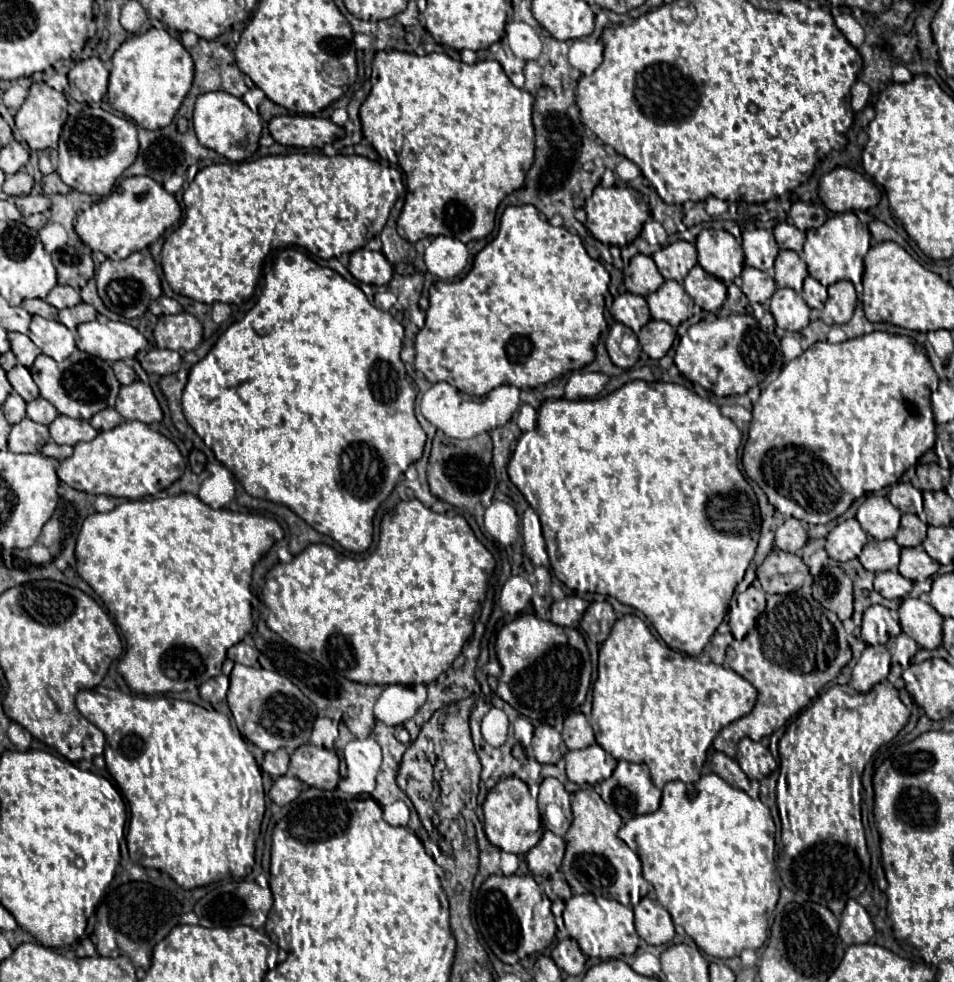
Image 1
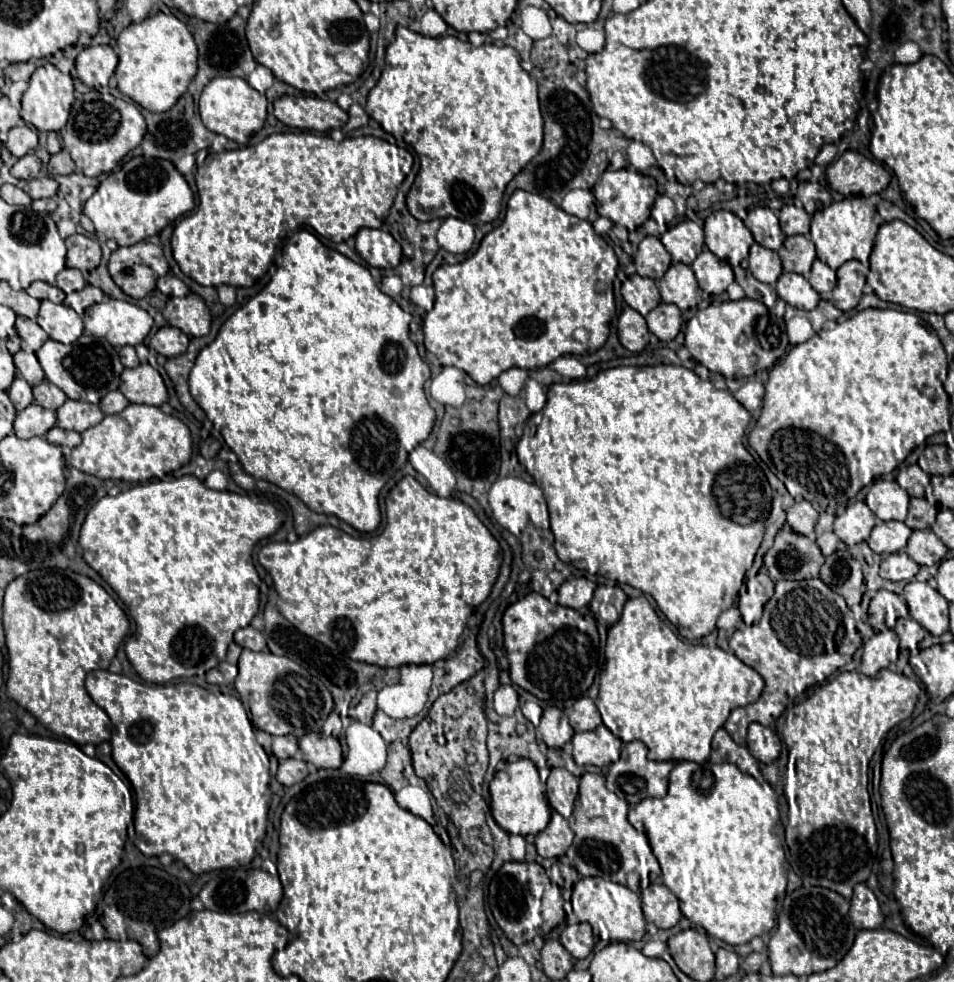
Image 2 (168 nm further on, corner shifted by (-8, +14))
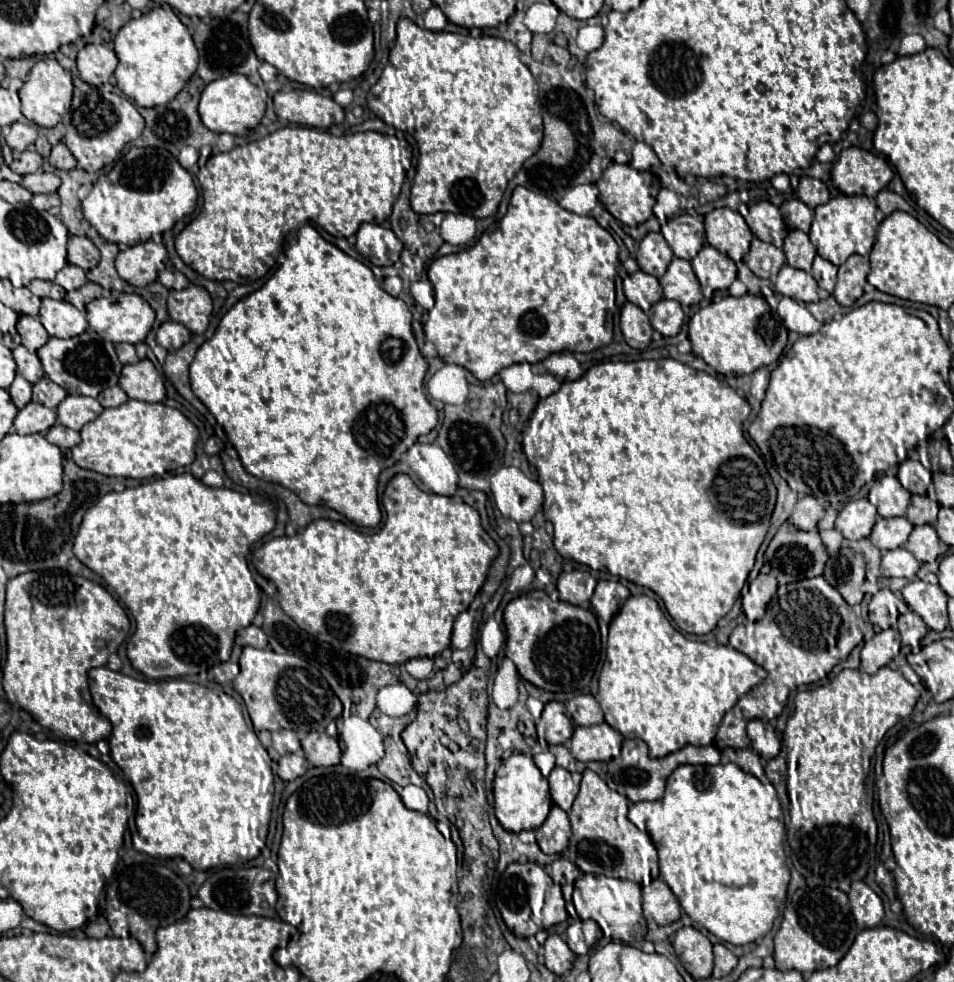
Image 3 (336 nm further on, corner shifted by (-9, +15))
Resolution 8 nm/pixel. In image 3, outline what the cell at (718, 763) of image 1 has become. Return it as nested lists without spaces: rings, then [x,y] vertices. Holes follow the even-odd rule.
[[[726,749],[722,755],[724,755],[724,759],[722,759],[724,763],[736,763],[746,773],[752,773],[758,779],[762,779],[764,785],[770,785],[764,779],[764,769],[762,769],[762,763],[760,763],[760,755],[754,753],[752,749]]]

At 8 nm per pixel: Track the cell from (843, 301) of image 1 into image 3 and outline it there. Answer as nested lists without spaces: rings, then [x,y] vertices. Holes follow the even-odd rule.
[[[850,255],[838,267],[838,281],[832,295],[840,305],[850,307],[864,293],[868,271],[870,271],[869,260],[862,255]]]

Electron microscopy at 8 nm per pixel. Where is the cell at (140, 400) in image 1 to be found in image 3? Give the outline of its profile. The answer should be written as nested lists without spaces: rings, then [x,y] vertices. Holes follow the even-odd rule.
[[[142,359],[136,365],[124,365],[118,385],[130,399],[158,403],[166,397],[164,381],[150,359]]]

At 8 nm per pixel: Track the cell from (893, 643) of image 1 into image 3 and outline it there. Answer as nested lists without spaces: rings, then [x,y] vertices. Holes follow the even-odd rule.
[[[909,611],[901,614],[897,620],[897,629],[900,633],[901,642],[909,645],[913,653],[921,650],[920,641],[928,632],[926,624],[914,612]]]

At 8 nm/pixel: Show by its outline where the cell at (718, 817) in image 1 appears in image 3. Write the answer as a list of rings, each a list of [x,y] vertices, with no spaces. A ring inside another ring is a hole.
[[[721,751],[720,763],[714,767],[680,765],[668,777],[664,797],[660,801],[630,805],[628,819],[654,841],[658,849],[659,877],[668,883],[682,909],[720,941],[748,945],[774,927],[778,909],[786,899],[790,881],[784,852],[786,825],[774,786],[764,785],[762,779],[734,763],[724,763],[724,751]]]

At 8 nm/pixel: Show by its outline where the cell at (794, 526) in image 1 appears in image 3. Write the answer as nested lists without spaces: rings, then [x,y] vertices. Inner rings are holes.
[[[806,495],[796,503],[794,513],[790,515],[790,523],[802,531],[816,531],[818,521],[822,517],[824,517],[824,509],[820,507],[820,503],[814,497]]]

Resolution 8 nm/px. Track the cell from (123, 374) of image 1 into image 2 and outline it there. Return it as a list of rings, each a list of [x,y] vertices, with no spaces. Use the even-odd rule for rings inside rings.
[[[123,346],[123,348],[119,348],[119,358],[121,358],[121,364],[127,366],[127,368],[139,366],[139,358],[137,358],[133,346]]]

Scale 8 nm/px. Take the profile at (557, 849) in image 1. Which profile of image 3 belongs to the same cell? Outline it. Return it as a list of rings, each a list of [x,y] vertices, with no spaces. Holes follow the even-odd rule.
[[[552,805],[550,815],[534,833],[544,853],[560,855],[568,847],[568,841],[570,841],[570,821],[568,821],[566,811],[558,809],[558,805]]]

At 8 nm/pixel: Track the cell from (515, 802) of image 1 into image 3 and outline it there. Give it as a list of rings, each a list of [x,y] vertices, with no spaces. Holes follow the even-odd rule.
[[[512,753],[496,769],[494,799],[496,799],[494,809],[496,809],[498,821],[502,823],[502,827],[506,831],[512,831],[512,833],[520,833],[524,829],[538,829],[542,825],[542,821],[548,817],[550,807],[552,807],[548,779],[542,777],[542,773],[534,765],[532,757],[524,755],[524,753]]]

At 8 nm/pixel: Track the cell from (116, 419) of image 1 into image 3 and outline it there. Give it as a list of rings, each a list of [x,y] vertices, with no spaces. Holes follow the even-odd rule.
[[[116,385],[116,387],[104,389],[104,391],[98,395],[98,401],[100,401],[104,407],[118,407],[118,405],[122,405],[122,403],[128,401],[128,395]]]

